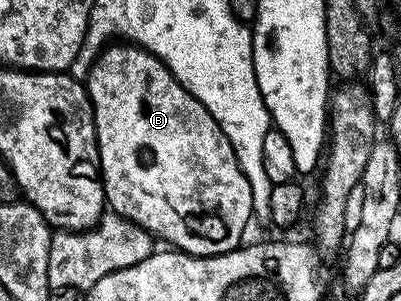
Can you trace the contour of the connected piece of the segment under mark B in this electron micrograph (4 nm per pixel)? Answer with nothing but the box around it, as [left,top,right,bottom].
[87,41,254,255]

